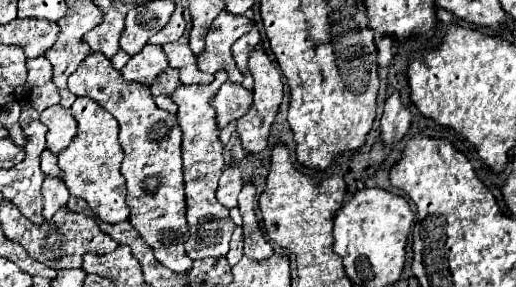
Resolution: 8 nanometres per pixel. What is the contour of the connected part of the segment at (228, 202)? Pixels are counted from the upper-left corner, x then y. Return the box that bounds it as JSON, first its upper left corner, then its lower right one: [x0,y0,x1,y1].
[218,167,242,209]

